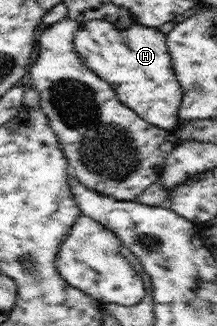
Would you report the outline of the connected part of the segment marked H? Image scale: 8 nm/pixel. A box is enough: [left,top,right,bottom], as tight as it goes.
[74,19,182,131]

